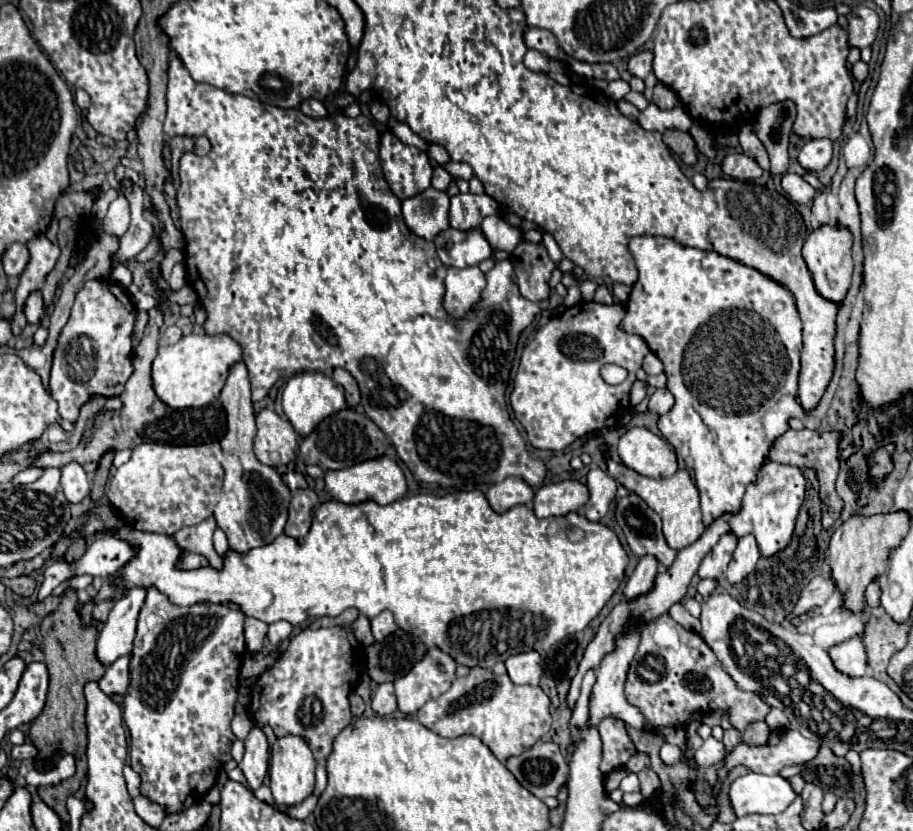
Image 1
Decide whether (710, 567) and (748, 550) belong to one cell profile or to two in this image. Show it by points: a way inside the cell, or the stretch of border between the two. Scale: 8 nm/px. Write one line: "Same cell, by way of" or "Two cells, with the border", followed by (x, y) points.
Two cells, with the border (724, 579), (725, 572), (727, 571), (728, 565), (732, 560), (734, 551), (736, 550), (738, 538)

